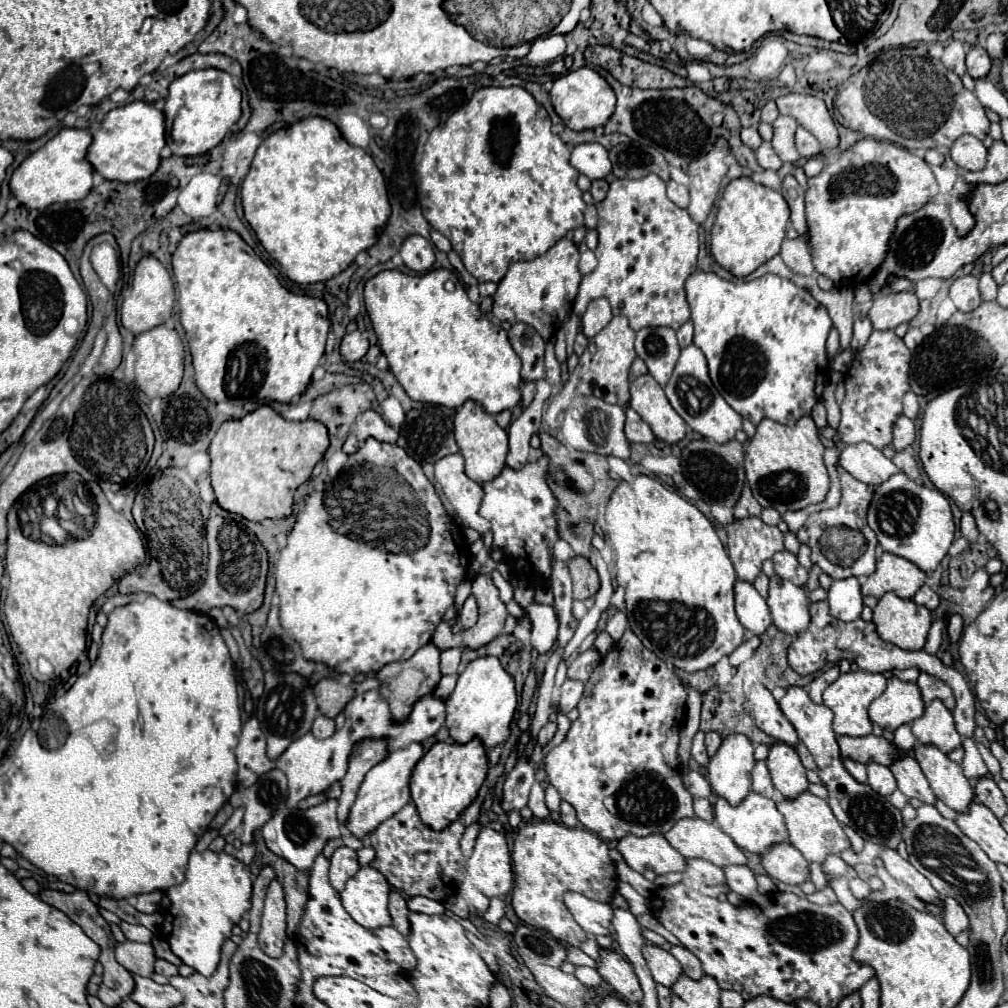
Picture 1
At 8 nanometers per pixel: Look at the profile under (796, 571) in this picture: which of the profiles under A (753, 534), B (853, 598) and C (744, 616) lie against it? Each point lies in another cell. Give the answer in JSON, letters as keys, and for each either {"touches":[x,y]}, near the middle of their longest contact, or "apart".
{"A":{"touches":[777,552]},"B":"apart","C":"apart"}

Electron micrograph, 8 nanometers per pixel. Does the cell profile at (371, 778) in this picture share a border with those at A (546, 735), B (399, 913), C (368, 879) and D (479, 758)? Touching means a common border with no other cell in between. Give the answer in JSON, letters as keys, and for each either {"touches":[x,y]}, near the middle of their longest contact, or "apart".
{"A":"apart","B":"apart","C":"apart","D":{"touches":[418,761]}}

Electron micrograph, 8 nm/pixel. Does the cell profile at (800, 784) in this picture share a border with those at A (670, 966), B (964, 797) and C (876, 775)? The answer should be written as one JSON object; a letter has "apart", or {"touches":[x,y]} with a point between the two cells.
{"A":"apart","B":"apart","C":"apart"}

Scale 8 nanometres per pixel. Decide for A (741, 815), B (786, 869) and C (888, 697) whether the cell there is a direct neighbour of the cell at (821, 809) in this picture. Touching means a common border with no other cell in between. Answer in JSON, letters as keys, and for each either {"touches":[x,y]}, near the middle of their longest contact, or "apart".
{"A":{"touches":[784,819]},"B":{"touches":[799,851]},"C":"apart"}

